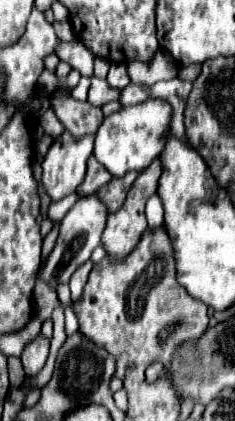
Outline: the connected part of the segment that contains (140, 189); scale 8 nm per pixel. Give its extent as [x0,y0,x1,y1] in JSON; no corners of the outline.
[102,158,162,262]

